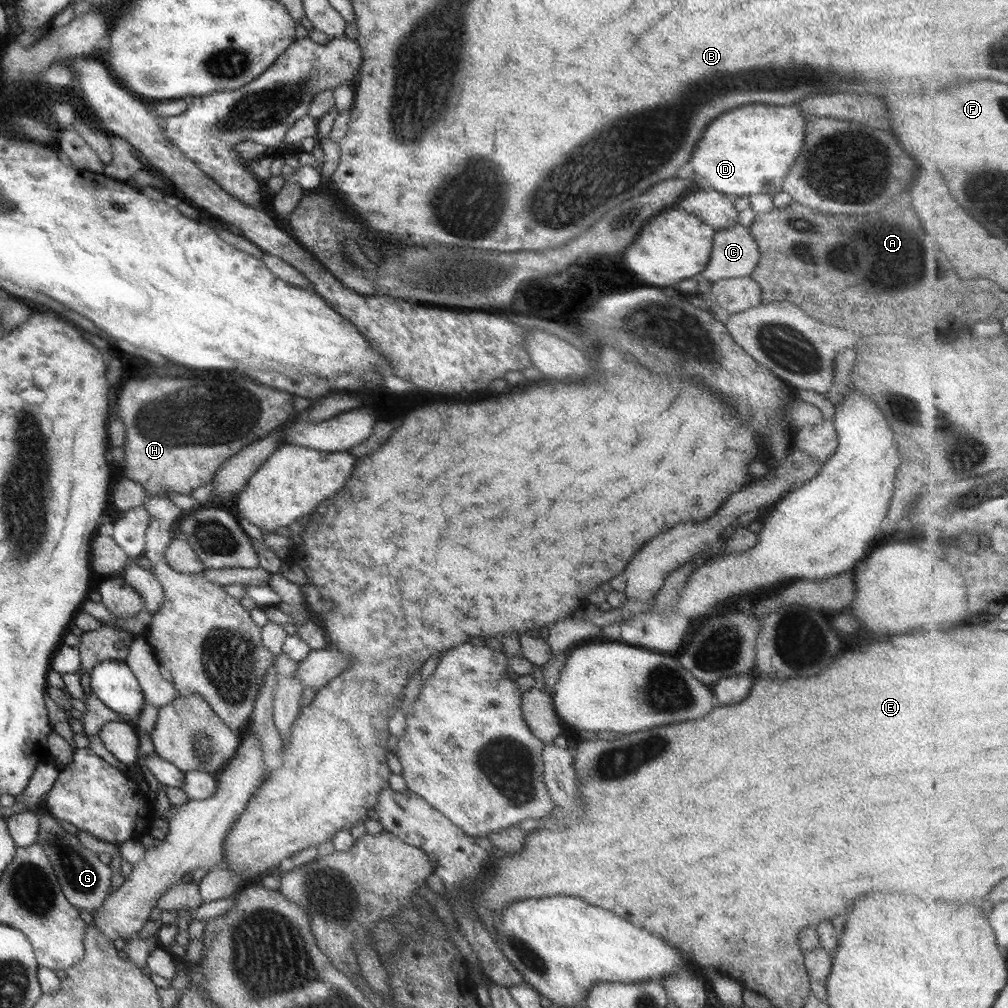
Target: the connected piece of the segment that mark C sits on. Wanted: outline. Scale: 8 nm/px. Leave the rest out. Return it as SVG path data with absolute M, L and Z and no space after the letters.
M737 224L714 235L712 254L701 272L706 280L746 278L754 272L760 253L749 229Z

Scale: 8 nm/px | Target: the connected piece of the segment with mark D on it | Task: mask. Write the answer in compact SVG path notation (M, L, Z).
M742 106L708 126L690 164L702 187L737 197L775 195L803 149L806 126L808 116L798 106Z

